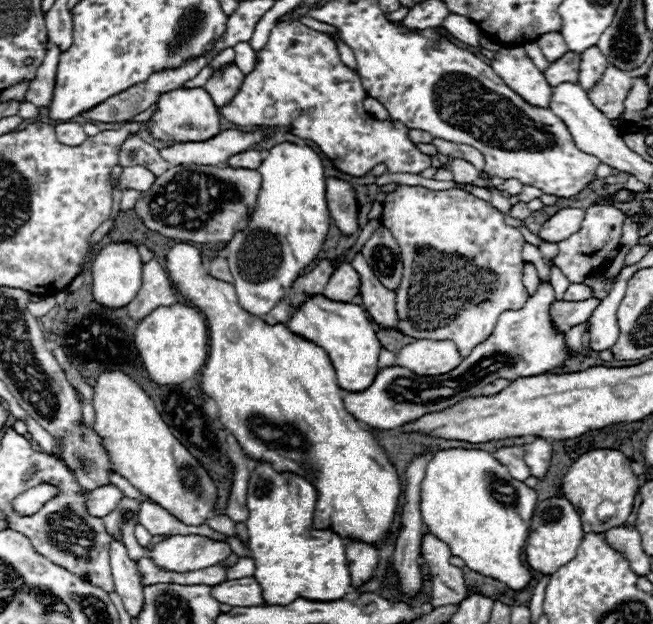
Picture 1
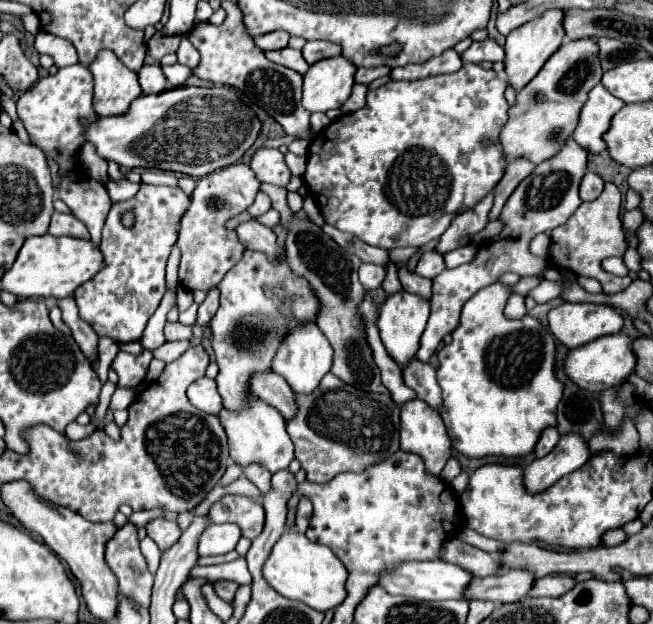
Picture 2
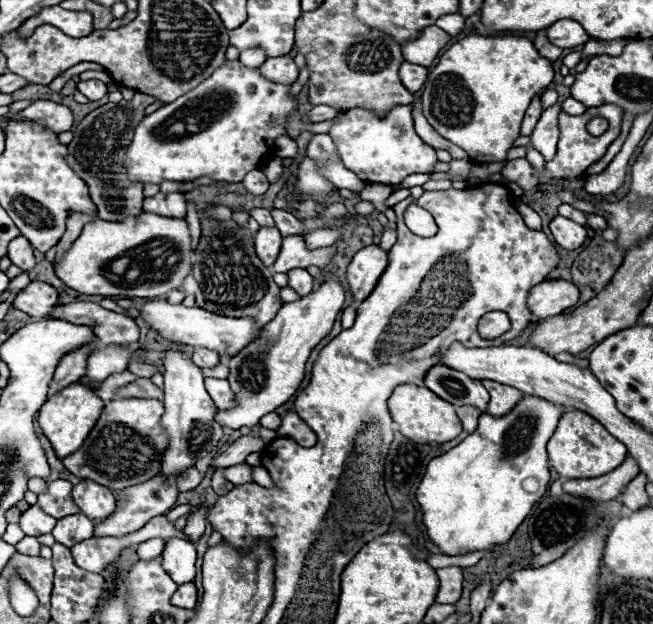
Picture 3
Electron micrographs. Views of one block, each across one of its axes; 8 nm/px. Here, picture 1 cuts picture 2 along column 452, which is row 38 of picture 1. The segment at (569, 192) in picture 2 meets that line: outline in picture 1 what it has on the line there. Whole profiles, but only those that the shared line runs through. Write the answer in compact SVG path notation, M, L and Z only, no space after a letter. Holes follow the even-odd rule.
M282 22L272 28L268 44L256 54L254 70L220 114L238 126L272 126L312 140L340 172L352 176L364 176L376 164L386 164L390 174L420 174L430 168L430 158L408 140L408 128L372 118L362 106L364 98L358 74L342 64L330 36L300 22Z

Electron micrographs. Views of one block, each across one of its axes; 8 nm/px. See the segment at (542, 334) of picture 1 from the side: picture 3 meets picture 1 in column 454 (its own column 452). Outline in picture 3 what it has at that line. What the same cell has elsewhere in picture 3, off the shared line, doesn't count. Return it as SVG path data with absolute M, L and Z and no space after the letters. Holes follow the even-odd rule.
M436 364L426 372L424 378L426 388L430 388L440 398L448 400L454 406L472 404L480 410L486 410L490 394L484 390L480 380L468 378L466 374L460 374L458 370L452 370L450 366Z

